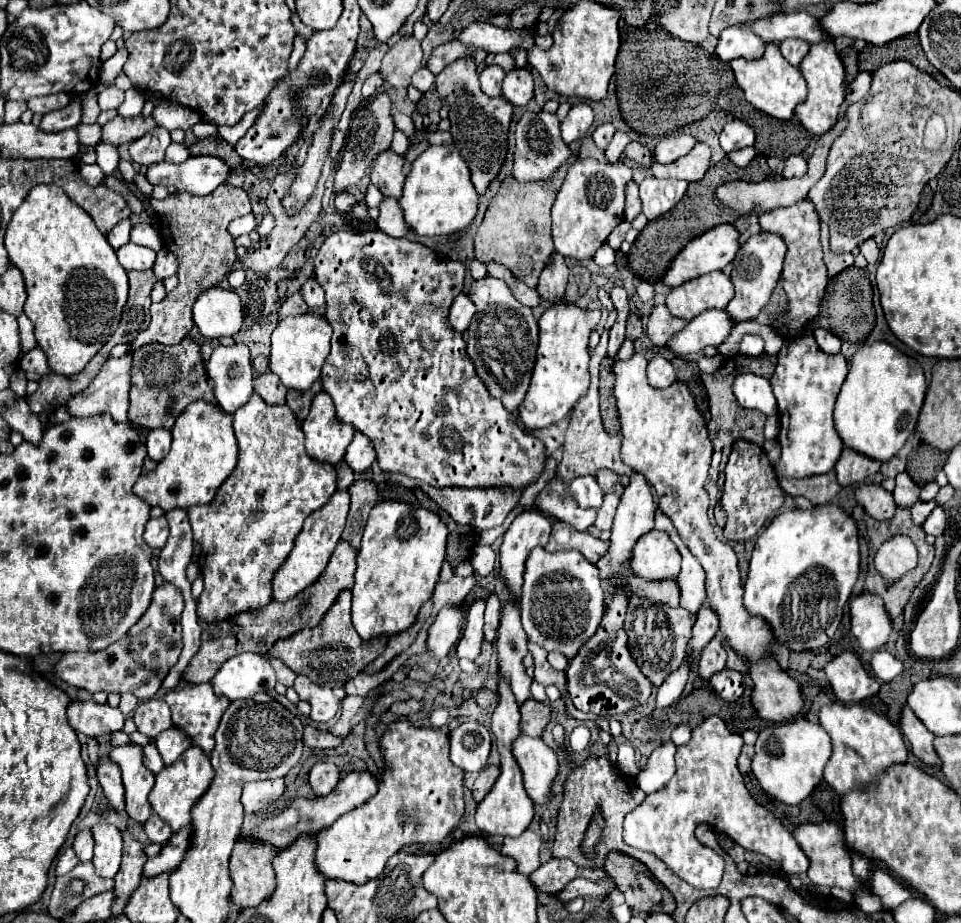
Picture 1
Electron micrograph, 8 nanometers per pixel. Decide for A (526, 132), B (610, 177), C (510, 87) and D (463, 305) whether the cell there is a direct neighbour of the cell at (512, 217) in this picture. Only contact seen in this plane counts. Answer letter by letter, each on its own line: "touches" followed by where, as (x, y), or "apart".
A: touches (541, 181)
B: touches (554, 202)
C: apart
D: apart

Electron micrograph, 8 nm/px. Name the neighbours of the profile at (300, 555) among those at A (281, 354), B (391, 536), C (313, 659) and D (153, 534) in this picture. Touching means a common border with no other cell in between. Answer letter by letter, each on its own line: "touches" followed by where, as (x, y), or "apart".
A: apart
B: apart
C: apart
D: apart

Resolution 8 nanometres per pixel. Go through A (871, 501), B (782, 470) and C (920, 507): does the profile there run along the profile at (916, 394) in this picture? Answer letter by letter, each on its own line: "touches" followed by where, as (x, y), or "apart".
A: apart
B: touches (834, 406)
C: apart

